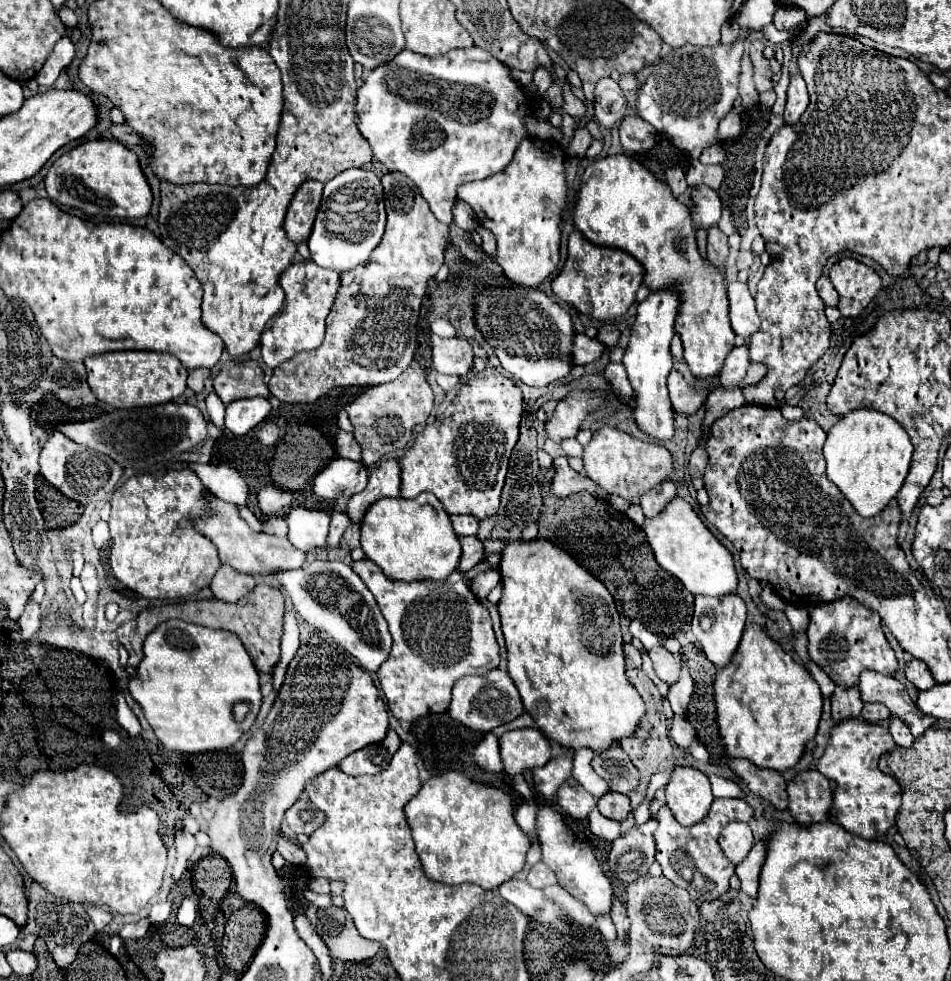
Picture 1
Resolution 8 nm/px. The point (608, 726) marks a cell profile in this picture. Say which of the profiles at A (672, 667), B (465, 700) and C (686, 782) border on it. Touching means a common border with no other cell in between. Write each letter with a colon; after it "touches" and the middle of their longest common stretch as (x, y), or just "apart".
A: apart
B: touches (516, 689)
C: apart

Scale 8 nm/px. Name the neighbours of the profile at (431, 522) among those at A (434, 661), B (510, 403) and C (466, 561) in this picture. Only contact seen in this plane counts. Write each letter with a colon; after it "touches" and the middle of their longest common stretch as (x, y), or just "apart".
A: touches (405, 580)
B: touches (432, 494)
C: touches (461, 551)

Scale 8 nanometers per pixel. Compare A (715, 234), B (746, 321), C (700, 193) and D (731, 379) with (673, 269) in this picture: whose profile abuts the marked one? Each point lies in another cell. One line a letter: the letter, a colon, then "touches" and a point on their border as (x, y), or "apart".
A: touches (714, 265)
B: touches (728, 308)
C: touches (691, 220)
D: touches (724, 361)

